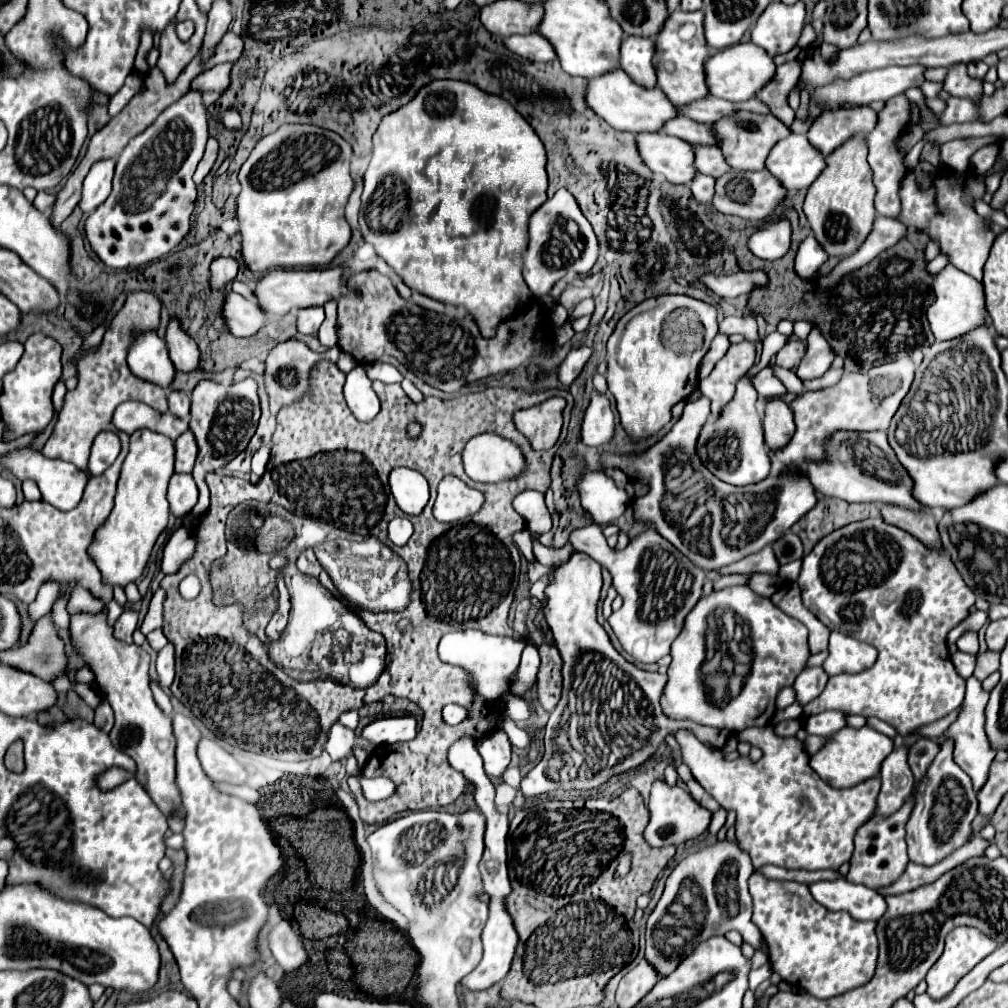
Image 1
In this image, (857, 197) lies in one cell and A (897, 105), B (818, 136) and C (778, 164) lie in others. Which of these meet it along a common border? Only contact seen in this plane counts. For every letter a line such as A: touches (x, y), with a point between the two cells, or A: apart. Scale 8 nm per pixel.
A: touches (872, 174)
B: touches (844, 142)
C: touches (818, 175)

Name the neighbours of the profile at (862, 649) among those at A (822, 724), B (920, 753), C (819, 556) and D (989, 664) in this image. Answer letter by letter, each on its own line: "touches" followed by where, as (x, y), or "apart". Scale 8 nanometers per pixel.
A: apart
B: apart
C: touches (861, 641)
D: apart

